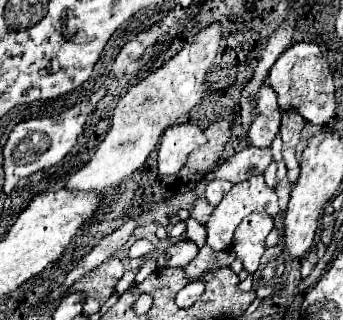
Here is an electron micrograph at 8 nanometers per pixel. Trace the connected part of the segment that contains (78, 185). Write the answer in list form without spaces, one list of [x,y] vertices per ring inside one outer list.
[[[212,23],[210,27],[200,31],[198,37],[192,37],[192,41],[188,41],[184,49],[178,51],[172,59],[168,59],[164,65],[160,65],[142,81],[138,81],[134,85],[134,91],[128,91],[124,97],[120,97],[114,109],[110,131],[96,149],[94,157],[66,181],[66,187],[82,191],[108,189],[128,179],[154,151],[166,127],[176,123],[188,123],[190,113],[204,101],[206,79],[220,53],[220,39],[222,29],[220,25]]]

